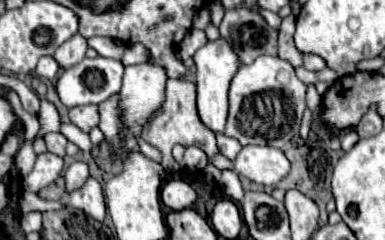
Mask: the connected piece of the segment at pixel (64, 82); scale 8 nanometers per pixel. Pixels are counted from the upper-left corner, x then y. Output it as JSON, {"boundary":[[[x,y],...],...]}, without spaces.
{"boundary":[[[96,57],[66,69],[56,83],[60,101],[72,109],[78,105],[98,105],[122,87],[124,65],[114,59]]]}

